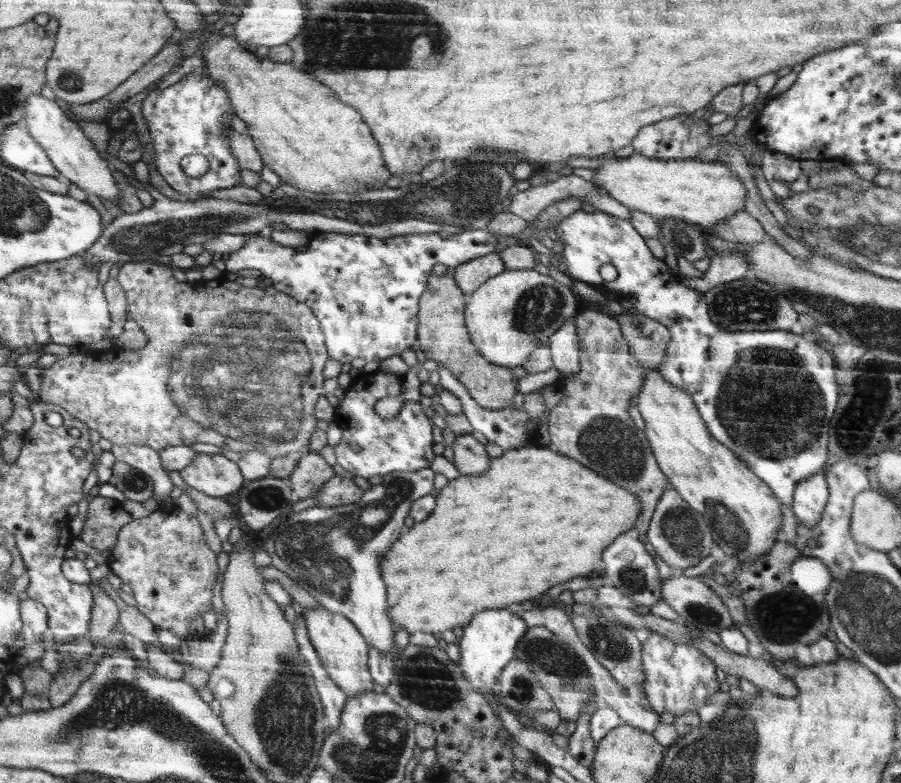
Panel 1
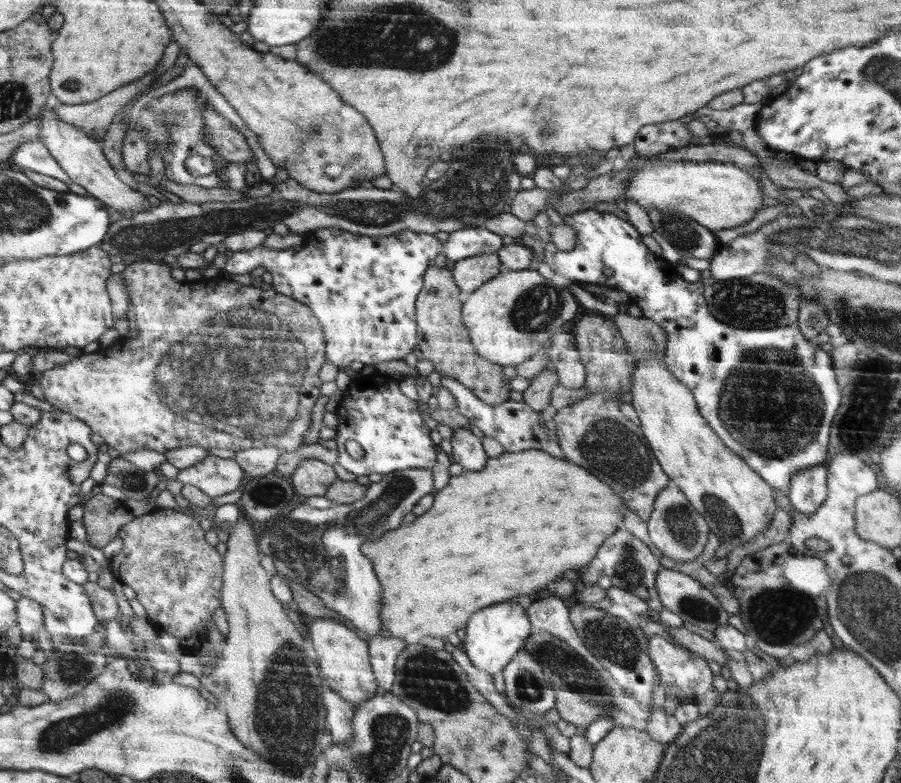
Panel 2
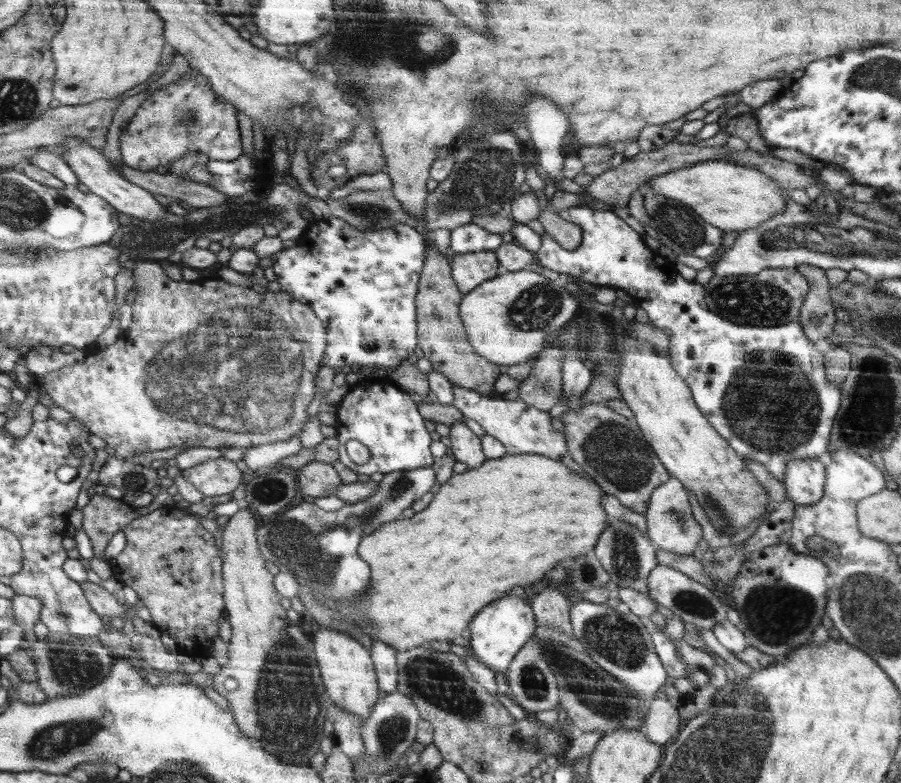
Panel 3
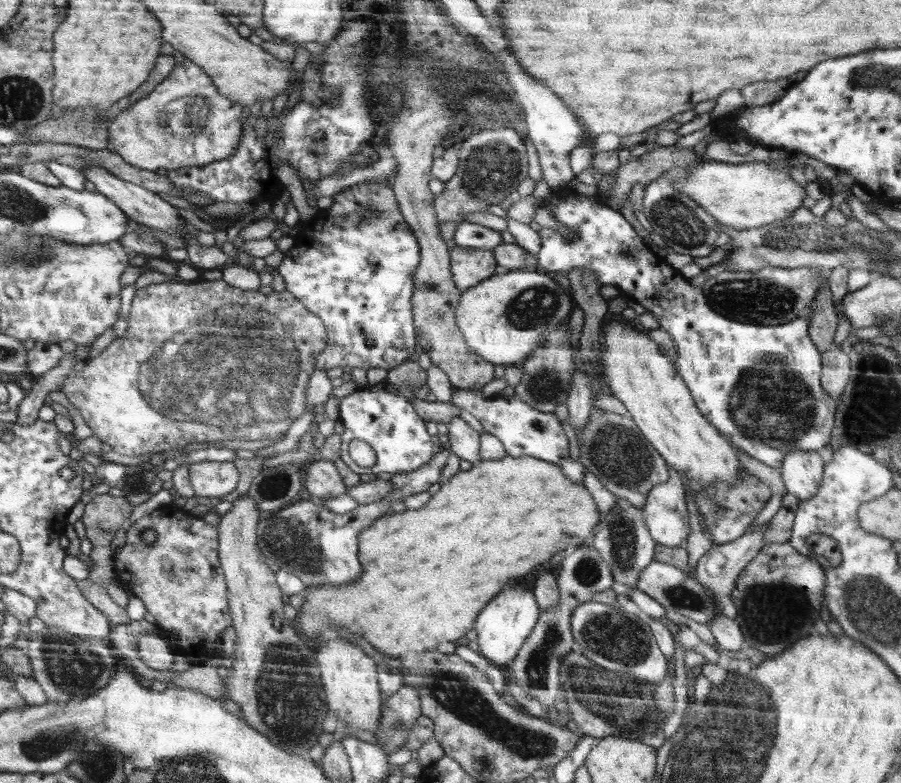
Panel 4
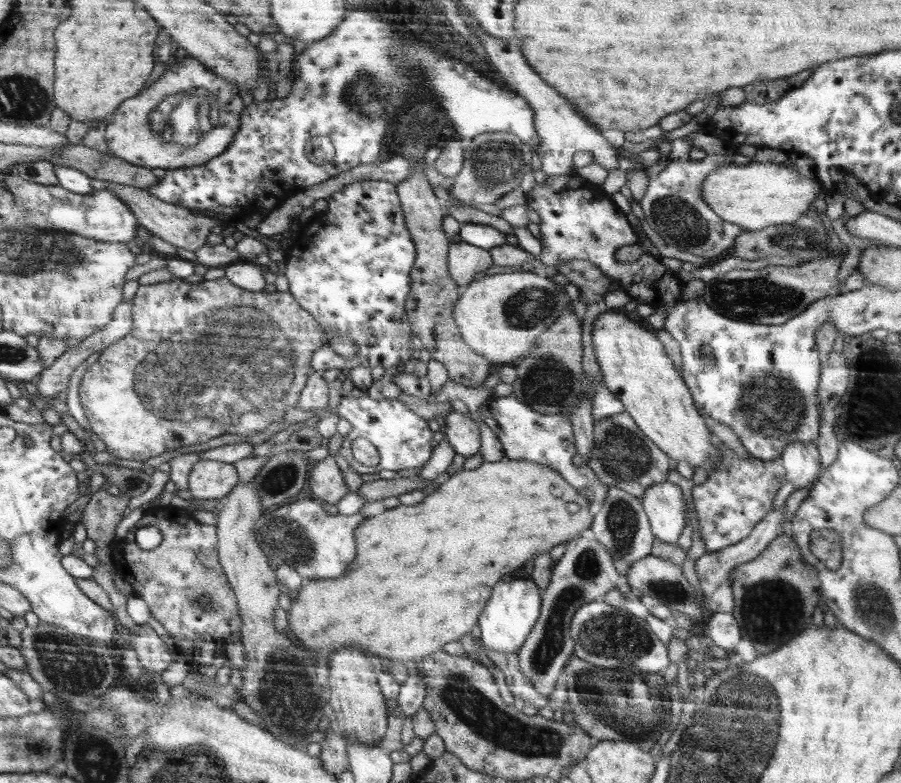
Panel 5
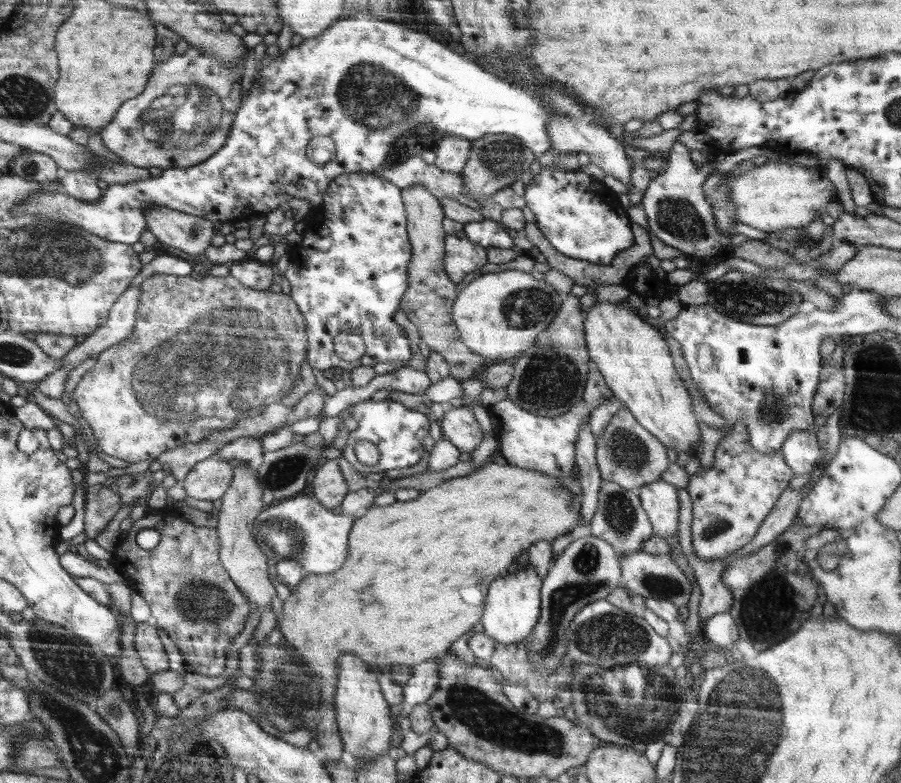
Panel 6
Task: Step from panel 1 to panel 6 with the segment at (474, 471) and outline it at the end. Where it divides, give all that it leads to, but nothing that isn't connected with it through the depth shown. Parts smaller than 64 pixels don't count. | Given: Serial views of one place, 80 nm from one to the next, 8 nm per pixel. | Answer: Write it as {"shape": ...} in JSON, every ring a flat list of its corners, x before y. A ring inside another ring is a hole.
{"shape":[[447,406,444,418,438,423,444,439,452,442,461,453,472,453,482,443,484,433,470,407]]}

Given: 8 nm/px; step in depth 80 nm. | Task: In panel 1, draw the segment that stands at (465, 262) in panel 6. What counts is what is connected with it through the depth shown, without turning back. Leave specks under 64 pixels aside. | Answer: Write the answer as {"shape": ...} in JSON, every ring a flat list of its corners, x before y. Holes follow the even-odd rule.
{"shape":[[494,252,456,267,454,280,457,280,462,292,472,295,481,284,498,276,500,272,504,272,506,264,500,260,500,257,498,253]]}

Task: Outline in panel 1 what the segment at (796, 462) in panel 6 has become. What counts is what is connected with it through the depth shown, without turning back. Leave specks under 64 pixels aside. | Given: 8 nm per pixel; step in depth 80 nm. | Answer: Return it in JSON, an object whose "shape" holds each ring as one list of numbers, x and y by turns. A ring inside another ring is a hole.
{"shape":[[825,473,801,480,793,495,792,512,798,518,798,525,814,528,822,518,829,497]]}

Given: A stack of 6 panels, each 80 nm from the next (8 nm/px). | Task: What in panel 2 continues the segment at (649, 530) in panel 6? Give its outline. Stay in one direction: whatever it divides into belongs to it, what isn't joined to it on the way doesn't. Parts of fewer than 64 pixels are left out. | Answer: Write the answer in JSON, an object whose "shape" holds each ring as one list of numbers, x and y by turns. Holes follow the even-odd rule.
{"shape":[[618,528,618,532,614,532,614,536,610,536,610,540,606,540,606,544,602,544,602,548,598,550,598,560,604,565,604,573,612,581,612,586,645,600,652,610,661,610,663,604,660,604,660,594,656,587,660,566,656,556,640,538,628,530]]}

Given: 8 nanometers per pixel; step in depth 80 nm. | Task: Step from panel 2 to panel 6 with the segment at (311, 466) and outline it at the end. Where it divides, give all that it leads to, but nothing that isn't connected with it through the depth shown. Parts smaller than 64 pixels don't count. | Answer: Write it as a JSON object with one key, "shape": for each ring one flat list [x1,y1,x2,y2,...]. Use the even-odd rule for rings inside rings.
{"shape":[[338,459,323,460,311,476,312,492,322,506,327,509,341,506,341,502,349,490,340,470]]}

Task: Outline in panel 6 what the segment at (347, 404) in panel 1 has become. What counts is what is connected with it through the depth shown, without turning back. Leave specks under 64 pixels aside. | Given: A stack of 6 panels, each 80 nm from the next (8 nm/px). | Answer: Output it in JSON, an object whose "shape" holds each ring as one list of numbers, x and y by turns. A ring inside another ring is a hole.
{"shape":[[385,399,382,402,374,400,364,400,352,405,348,409,352,413,352,418,358,422,358,428,348,435,346,445,342,449,342,457,360,472,370,474,370,472,382,472,393,468,406,468,415,466,416,462,424,456,422,450,422,438,428,434,430,424,428,418,400,401],[360,440,367,440,378,446,380,450,380,461,374,466,359,464,355,456,354,446]]}

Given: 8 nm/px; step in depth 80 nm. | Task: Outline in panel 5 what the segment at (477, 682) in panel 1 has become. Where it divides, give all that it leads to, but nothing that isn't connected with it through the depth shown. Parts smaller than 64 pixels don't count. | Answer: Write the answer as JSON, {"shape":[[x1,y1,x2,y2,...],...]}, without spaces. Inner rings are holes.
{"shape":[[520,578,512,582,502,582,498,588,494,588,494,596,491,596,485,610,481,612,480,640,488,651,497,653,516,653,525,644,533,627,541,614,541,594,534,580]]}

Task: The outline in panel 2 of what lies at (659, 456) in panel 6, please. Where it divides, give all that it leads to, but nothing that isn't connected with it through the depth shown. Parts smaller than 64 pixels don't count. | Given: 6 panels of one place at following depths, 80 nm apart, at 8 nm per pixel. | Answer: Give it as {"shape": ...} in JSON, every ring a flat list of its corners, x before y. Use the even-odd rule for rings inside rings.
{"shape":[[586,311,571,327,586,371,582,388,589,389,592,395,558,410,553,418,556,427,552,432,565,458,570,458,582,468,590,468,594,476,602,476,602,480,606,480,606,484,626,500,628,509,635,512,642,522,648,522,658,494,668,484,668,475,656,462,644,433,636,423,632,424,620,413,620,399,612,396,612,388,632,386,638,359,630,354,617,324,612,319,604,319,604,315]]}

